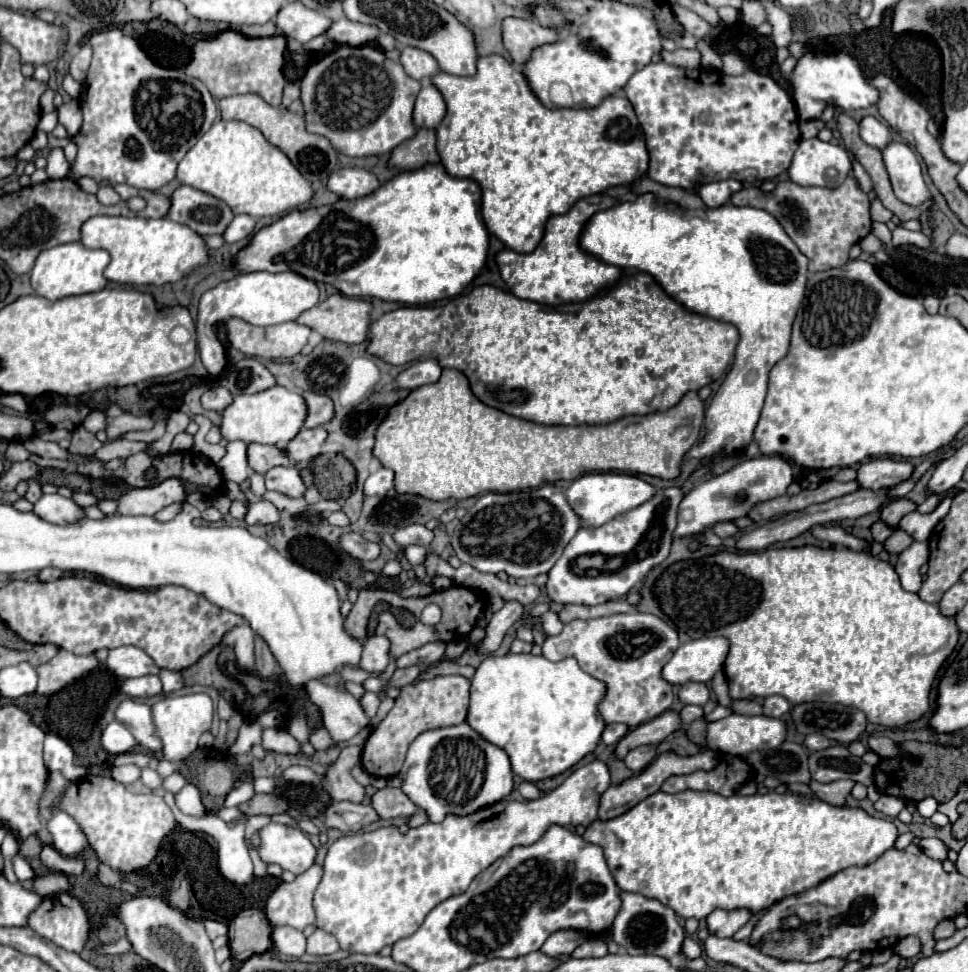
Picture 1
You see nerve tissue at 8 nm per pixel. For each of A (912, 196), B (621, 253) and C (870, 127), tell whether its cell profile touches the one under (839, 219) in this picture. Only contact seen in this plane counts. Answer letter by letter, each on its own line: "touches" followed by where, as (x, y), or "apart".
A: apart
B: touches (782, 227)
C: apart

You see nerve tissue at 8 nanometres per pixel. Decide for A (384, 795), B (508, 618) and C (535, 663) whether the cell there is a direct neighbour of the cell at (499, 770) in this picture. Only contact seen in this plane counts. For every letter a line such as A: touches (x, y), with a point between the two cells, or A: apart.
A: touches (410, 799)
B: apart
C: touches (492, 743)

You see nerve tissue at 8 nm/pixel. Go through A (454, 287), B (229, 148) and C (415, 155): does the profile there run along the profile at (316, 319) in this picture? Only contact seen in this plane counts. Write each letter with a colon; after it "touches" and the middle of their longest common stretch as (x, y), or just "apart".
A: touches (352, 296)
B: apart
C: apart

